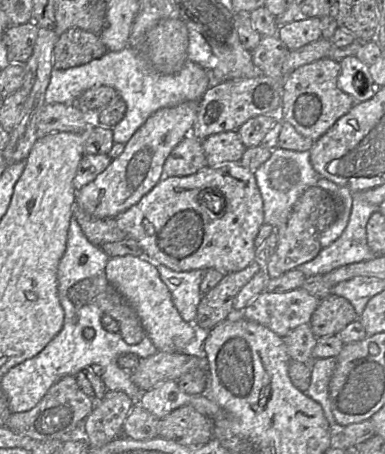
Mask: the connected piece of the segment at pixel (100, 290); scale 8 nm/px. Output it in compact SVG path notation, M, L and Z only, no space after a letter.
M105 273L86 278L69 288L69 299L78 307L98 306L119 324L119 333L130 345L139 344L146 336L141 320L134 308L108 281Z

